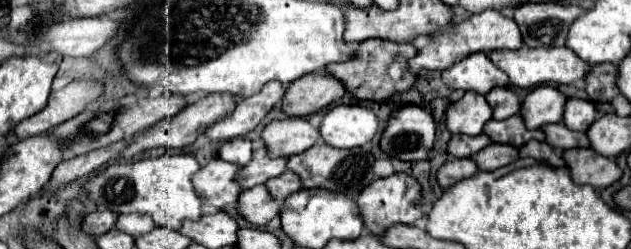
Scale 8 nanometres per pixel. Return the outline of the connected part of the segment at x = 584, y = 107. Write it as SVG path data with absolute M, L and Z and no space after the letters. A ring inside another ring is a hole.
M567 99L567 111L563 123L575 131L587 131L589 125L597 119L597 109L587 99Z

